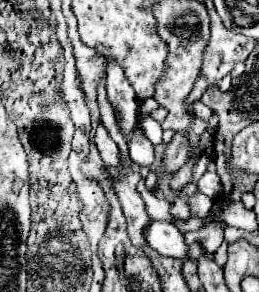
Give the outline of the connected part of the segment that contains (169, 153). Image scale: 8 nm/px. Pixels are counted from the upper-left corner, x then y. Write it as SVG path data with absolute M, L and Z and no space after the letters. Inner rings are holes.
M175 133L173 141L165 147L165 153L163 153L163 161L161 161L163 171L175 173L185 163L185 153L189 153L185 145L185 137L181 137L181 133Z

